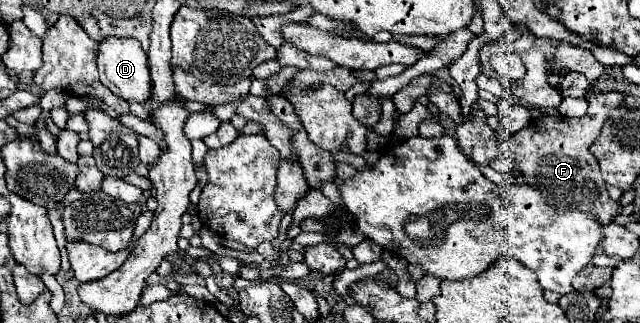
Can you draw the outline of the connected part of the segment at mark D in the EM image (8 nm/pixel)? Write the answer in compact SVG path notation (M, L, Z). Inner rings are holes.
M107 37L99 43L97 49L97 67L99 67L99 79L111 93L125 101L137 101L145 103L151 95L151 77L149 77L149 63L147 55L141 49L141 43L131 37Z

